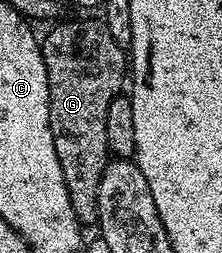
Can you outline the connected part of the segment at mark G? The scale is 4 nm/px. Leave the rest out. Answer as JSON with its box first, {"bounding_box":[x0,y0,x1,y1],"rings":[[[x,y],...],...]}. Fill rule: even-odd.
{"bounding_box":[40,16,130,227],"rings":[[[84,16],[81,22],[64,22],[53,25],[48,35],[43,35],[40,51],[46,64],[48,77],[48,107],[50,128],[54,136],[54,152],[58,152],[58,164],[62,164],[62,176],[66,180],[66,192],[70,192],[70,208],[85,227],[98,223],[98,184],[102,184],[102,172],[108,167],[110,153],[106,140],[106,114],[111,101],[122,94],[126,86],[126,71],[130,62],[125,47],[110,36],[103,21]]]}

